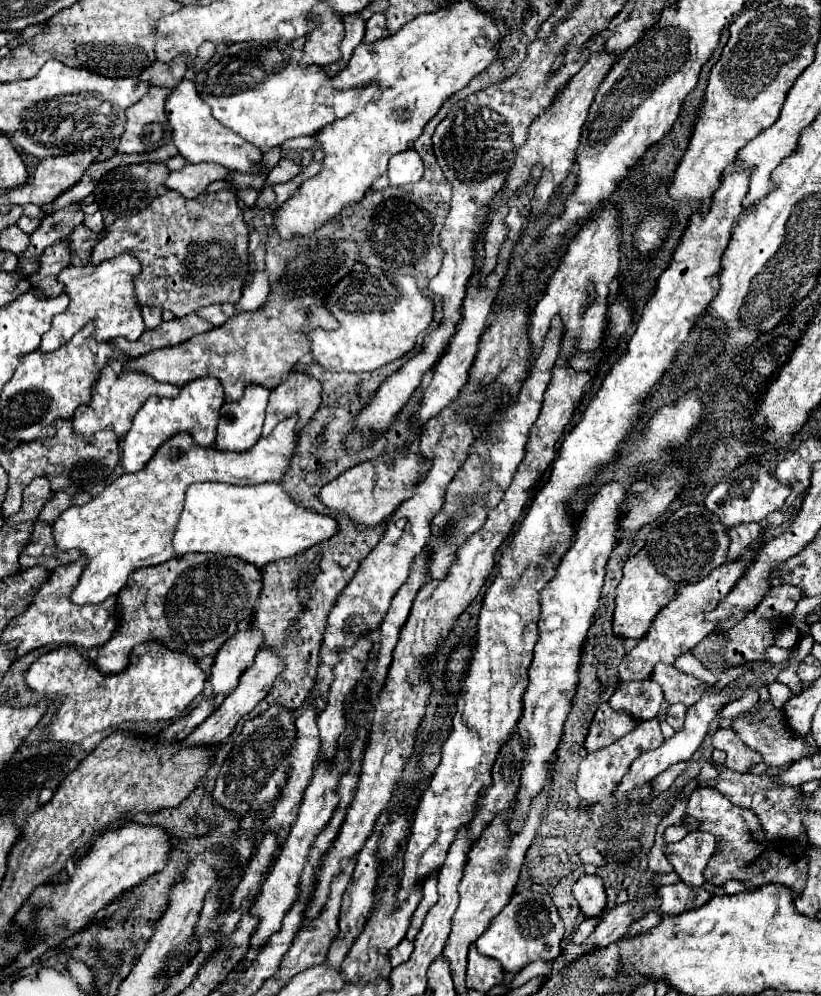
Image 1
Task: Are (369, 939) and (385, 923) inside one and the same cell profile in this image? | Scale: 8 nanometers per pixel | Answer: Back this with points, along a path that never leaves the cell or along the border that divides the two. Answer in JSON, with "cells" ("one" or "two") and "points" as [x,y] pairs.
{"cells":"one","points":[[384,938]]}

